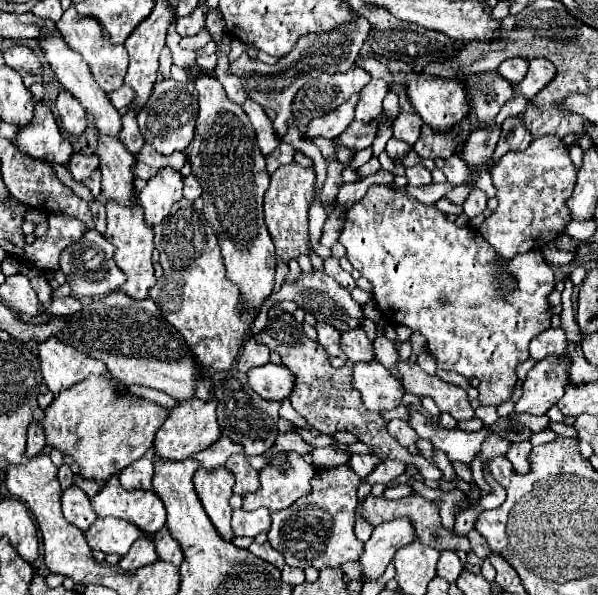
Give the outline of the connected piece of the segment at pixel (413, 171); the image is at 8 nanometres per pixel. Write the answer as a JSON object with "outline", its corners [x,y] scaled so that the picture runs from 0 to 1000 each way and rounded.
{"outline":[[[692,277],[692,281],[679,284],[679,297],[689,314],[702,314],[702,311],[712,311],[722,304],[722,287],[712,284],[709,277]]]}

